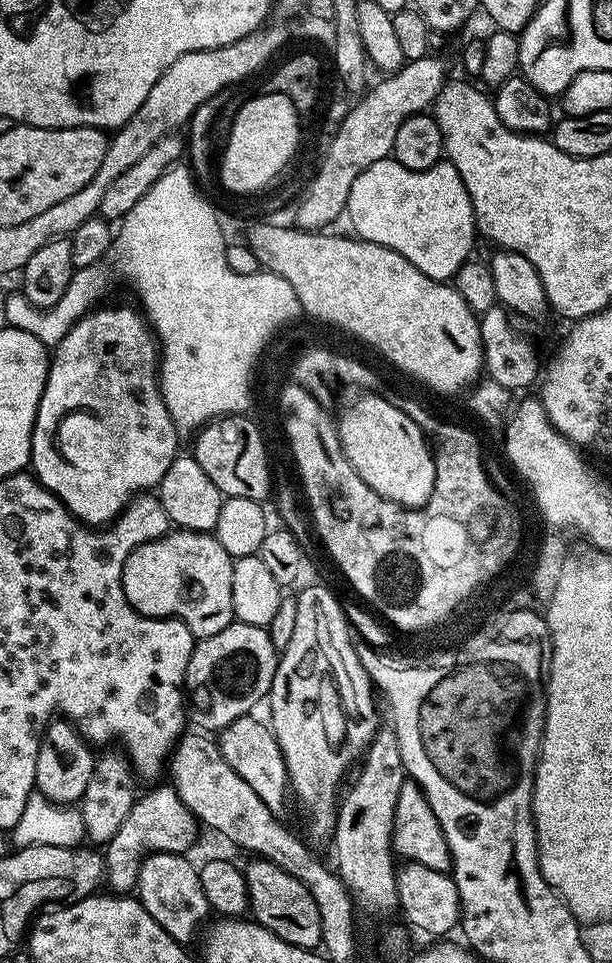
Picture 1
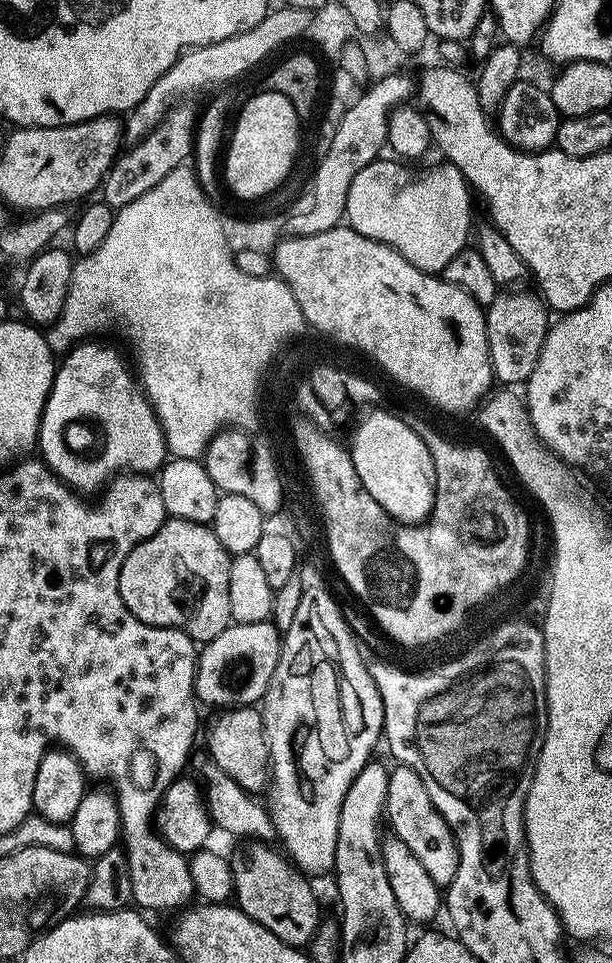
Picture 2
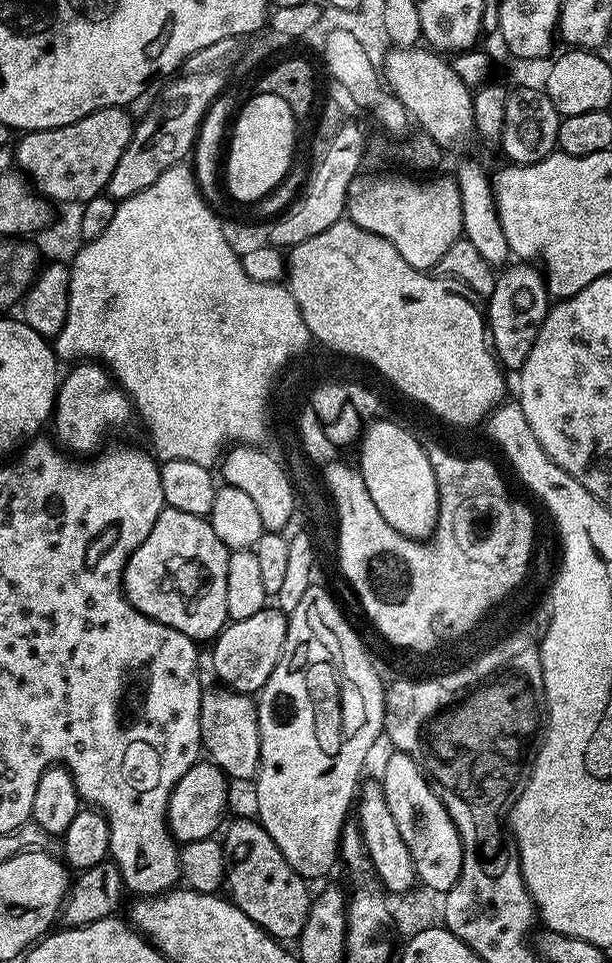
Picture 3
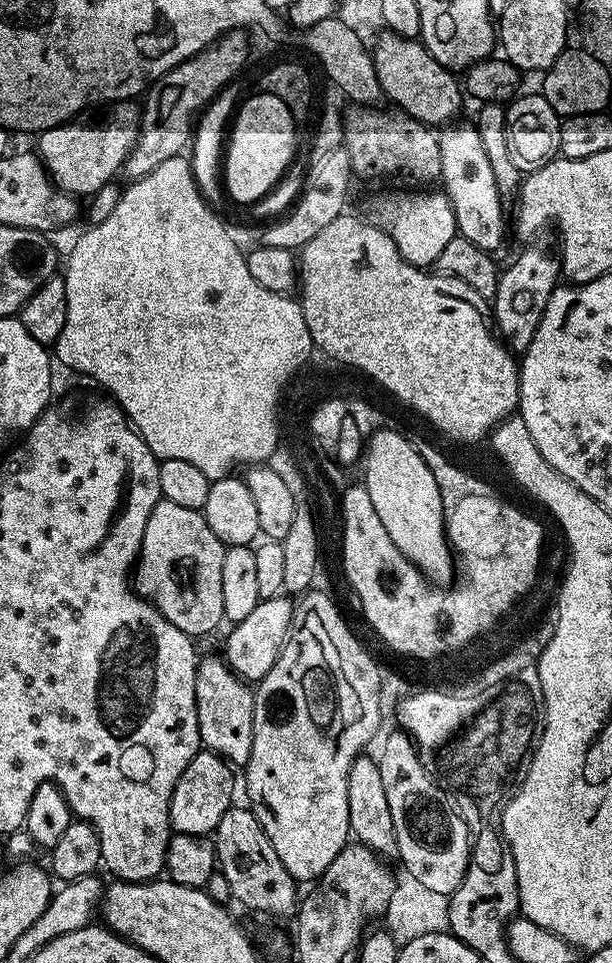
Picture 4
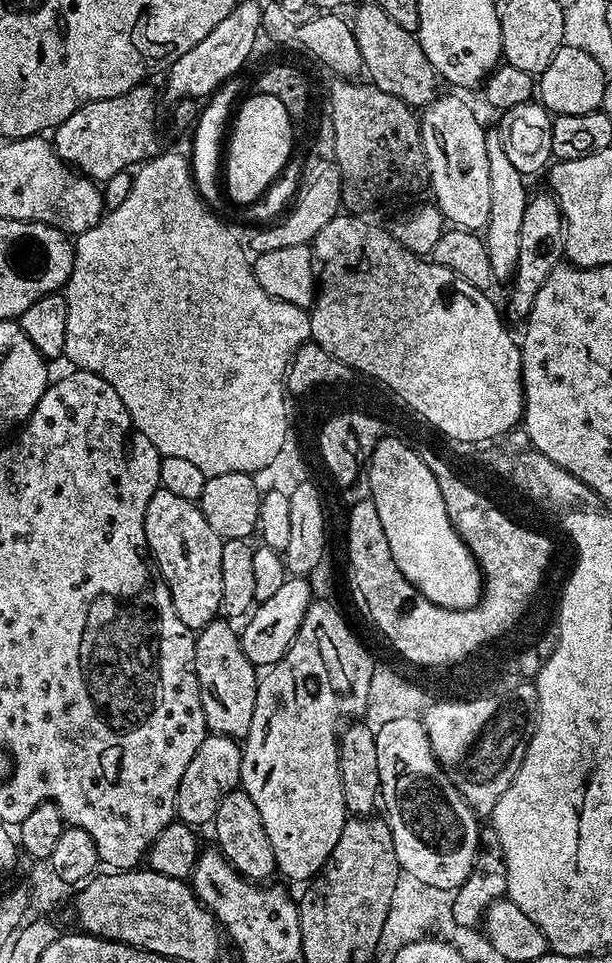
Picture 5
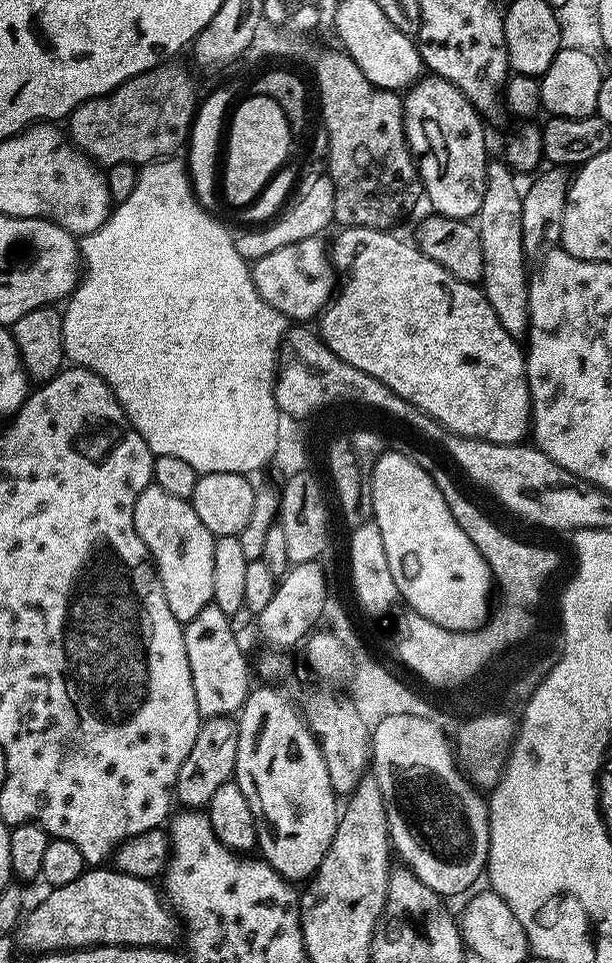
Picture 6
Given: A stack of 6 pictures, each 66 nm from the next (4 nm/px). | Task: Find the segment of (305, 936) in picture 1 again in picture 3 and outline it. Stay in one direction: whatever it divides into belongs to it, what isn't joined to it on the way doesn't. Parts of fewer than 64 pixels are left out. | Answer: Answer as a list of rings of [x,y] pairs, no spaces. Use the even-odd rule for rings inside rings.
[[[255,819],[236,820],[225,827],[222,832],[224,859],[226,861],[226,892],[233,904],[237,904],[248,917],[268,935],[281,942],[299,941],[302,926],[306,926],[308,911],[313,897],[308,896],[309,881],[299,876],[294,869],[282,858],[282,850],[274,846],[274,838],[266,834],[266,830]]]

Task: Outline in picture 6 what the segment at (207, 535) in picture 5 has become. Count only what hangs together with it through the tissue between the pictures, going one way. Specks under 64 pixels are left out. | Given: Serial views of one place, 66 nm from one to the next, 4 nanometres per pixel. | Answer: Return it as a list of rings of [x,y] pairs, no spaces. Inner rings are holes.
[[[155,482],[149,484],[134,502],[134,530],[152,557],[174,618],[186,622],[212,603],[216,537],[202,526],[189,501],[166,494]]]

